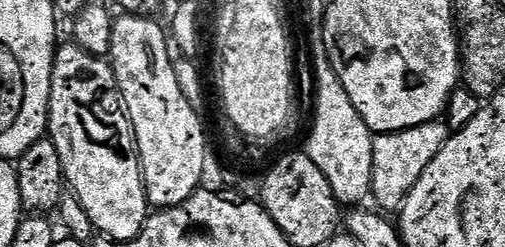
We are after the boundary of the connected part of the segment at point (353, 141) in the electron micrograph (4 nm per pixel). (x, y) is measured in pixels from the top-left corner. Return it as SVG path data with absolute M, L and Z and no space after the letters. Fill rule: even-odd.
M317 41L313 47L313 61L317 73L315 121L306 154L323 171L340 204L351 207L368 200L372 194L371 171L374 163L374 134L363 122L362 116L348 98L339 77L331 67L326 45Z

